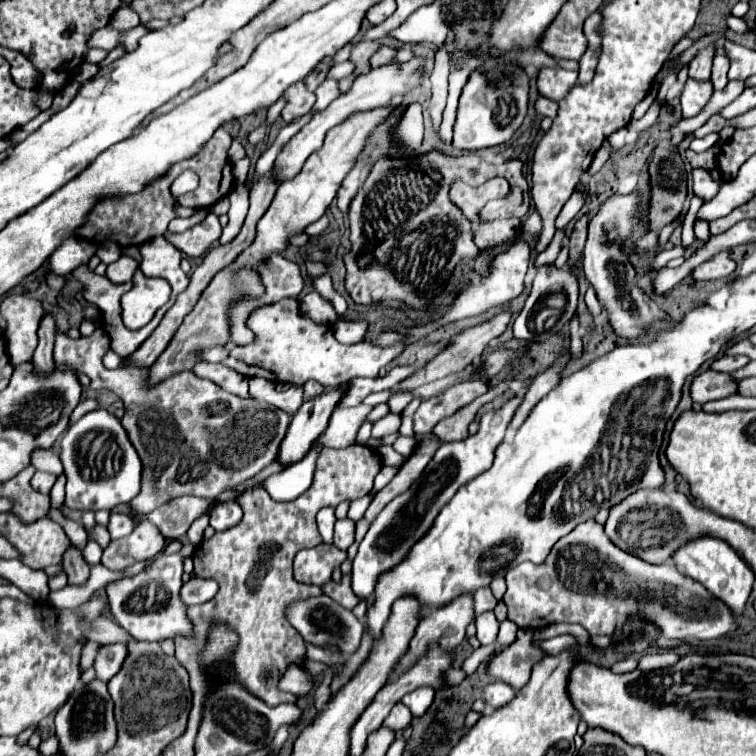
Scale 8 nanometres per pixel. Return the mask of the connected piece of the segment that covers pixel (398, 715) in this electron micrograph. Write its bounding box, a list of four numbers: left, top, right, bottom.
[383,703,413,731]

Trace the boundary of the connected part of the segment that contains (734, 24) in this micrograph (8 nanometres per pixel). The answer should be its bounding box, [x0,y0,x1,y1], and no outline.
[727,17,751,35]

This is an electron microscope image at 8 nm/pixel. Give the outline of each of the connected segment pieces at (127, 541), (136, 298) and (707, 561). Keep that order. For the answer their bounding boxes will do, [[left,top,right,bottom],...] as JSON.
[[101,521,165,571],[121,271,171,330],[673,537,755,617]]

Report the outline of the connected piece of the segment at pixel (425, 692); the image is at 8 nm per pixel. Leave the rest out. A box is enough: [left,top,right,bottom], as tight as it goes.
[401,687,435,717]

